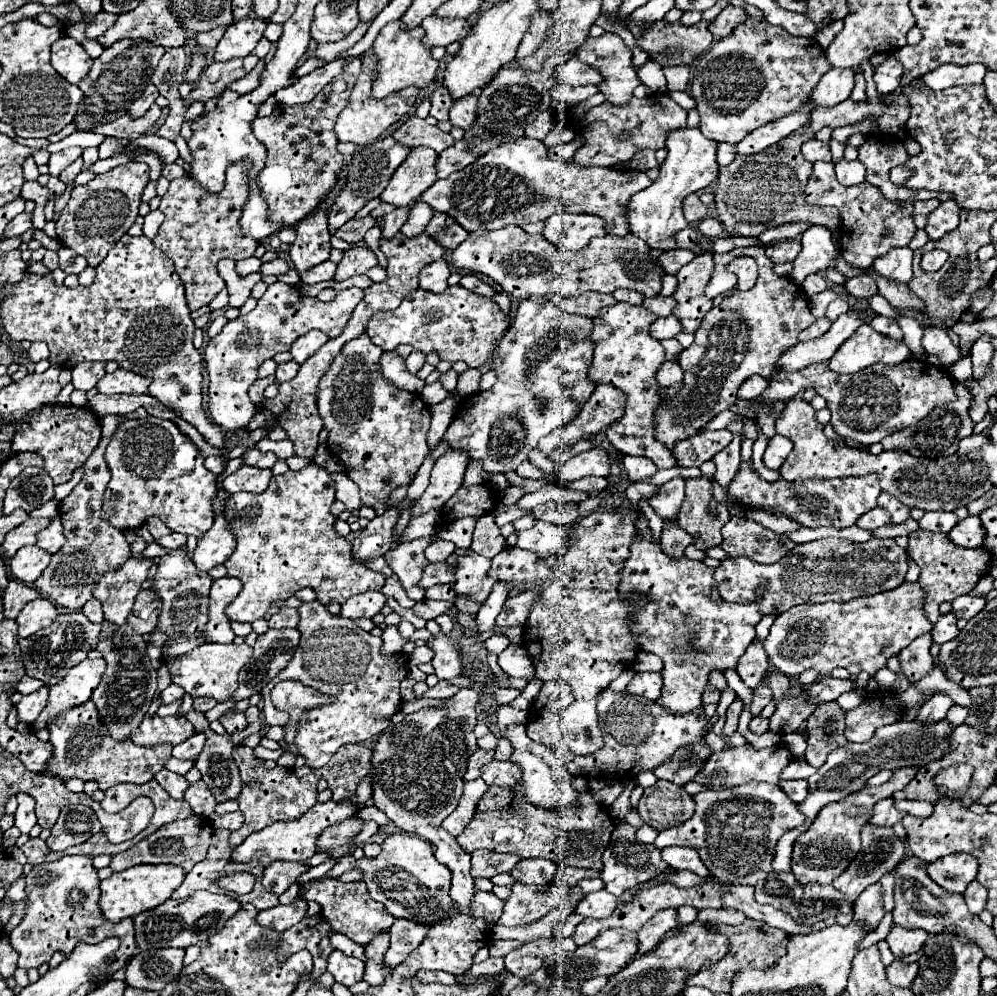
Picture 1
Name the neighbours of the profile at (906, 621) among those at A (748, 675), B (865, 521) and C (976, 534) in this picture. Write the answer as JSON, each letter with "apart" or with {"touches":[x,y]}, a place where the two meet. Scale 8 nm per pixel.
{"A":{"touches":[767,655]},"B":"apart","C":"apart"}

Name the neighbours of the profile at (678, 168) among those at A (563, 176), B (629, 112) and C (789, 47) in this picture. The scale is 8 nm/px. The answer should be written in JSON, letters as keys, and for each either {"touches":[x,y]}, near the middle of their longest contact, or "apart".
{"A":{"touches":[629,202]},"B":{"touches":[672,130]},"C":{"touches":[706,136]}}

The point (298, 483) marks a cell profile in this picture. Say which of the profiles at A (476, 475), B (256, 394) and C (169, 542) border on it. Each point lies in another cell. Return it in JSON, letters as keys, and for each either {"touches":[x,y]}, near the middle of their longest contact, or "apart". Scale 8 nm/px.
{"A":"apart","B":"apart","C":"apart"}

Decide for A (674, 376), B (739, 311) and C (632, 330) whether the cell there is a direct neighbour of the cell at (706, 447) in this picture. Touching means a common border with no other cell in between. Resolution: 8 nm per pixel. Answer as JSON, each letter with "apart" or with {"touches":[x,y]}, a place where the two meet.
{"A":"apart","B":{"touches":[688,435]},"C":{"touches":[674,456]}}

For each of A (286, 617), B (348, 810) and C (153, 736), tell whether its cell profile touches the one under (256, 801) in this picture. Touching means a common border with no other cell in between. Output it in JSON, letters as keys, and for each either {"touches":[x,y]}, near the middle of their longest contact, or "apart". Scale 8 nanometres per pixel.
{"A":"apart","B":{"touches":[274,822]},"C":"apart"}

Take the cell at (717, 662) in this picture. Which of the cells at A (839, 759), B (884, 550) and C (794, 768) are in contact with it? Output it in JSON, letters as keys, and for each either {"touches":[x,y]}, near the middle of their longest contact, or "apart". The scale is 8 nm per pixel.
{"A":"apart","B":{"touches":[745,603]},"C":"apart"}

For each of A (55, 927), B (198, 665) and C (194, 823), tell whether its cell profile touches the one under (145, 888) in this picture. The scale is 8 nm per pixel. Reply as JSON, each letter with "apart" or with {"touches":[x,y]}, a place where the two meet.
{"A":{"touches":[101,909]},"B":"apart","C":{"touches":[153,863]}}

